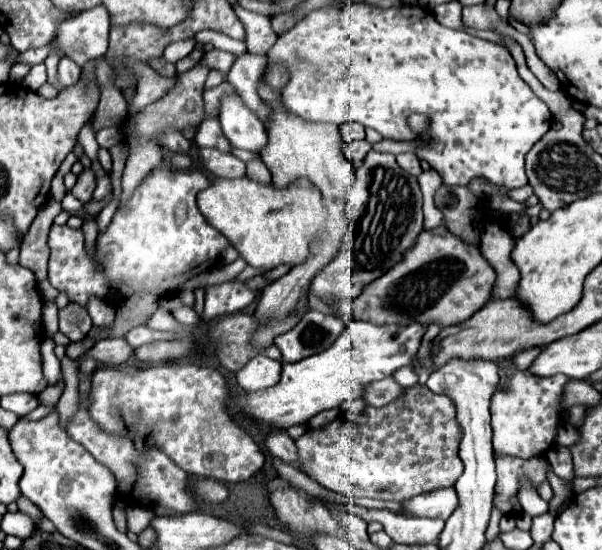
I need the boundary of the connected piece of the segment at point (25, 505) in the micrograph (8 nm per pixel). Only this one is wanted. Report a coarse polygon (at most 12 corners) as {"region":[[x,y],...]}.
{"region":[[20,497],[18,509],[22,513],[30,515],[34,523],[42,517],[42,511],[36,505],[26,499]]}

